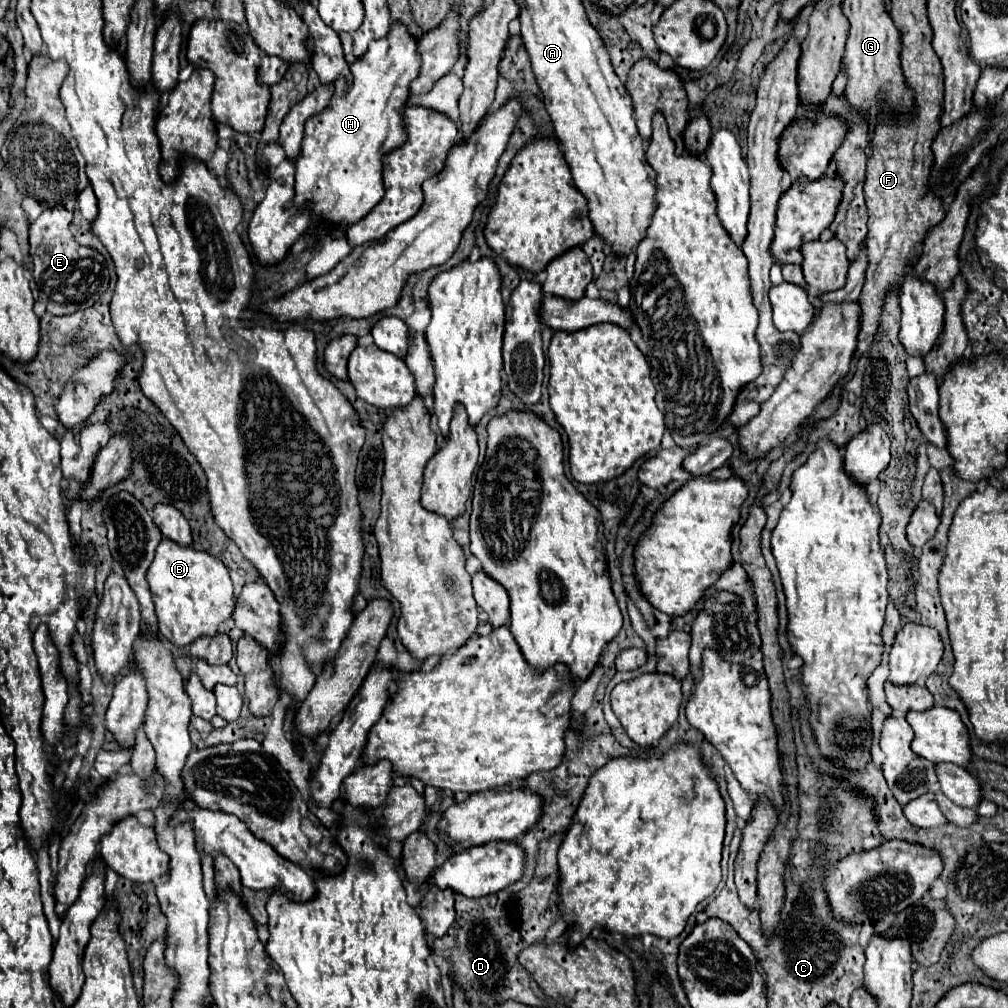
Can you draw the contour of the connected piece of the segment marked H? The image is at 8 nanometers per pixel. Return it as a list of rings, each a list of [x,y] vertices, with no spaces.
[[[393,20],[389,34],[373,40],[369,50],[349,64],[353,76],[349,86],[343,78],[335,82],[335,88],[333,84],[321,84],[293,106],[281,124],[279,136],[279,144],[285,148],[287,158],[293,160],[301,154],[297,160],[293,202],[303,204],[311,200],[317,218],[345,230],[383,198],[381,156],[401,146],[407,138],[403,112],[411,94],[409,84],[417,78],[419,68],[421,54],[417,52],[417,40],[403,22]]]

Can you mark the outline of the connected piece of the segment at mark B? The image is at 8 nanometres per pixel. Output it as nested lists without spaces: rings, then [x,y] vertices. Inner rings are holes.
[[[157,504],[151,510],[151,516],[165,536],[155,550],[153,564],[147,572],[147,582],[159,618],[159,632],[167,636],[175,646],[189,646],[203,634],[217,634],[217,626],[231,616],[233,584],[229,578],[229,570],[225,570],[225,564],[219,558],[195,550],[193,546],[181,546],[191,544],[191,528],[185,516],[175,510],[175,506]]]

